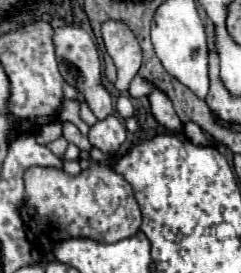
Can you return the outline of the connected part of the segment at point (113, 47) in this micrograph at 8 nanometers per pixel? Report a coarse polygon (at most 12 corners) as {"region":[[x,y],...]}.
{"region":[[102,23],[102,39],[126,93],[142,63],[140,43],[126,23]]}

